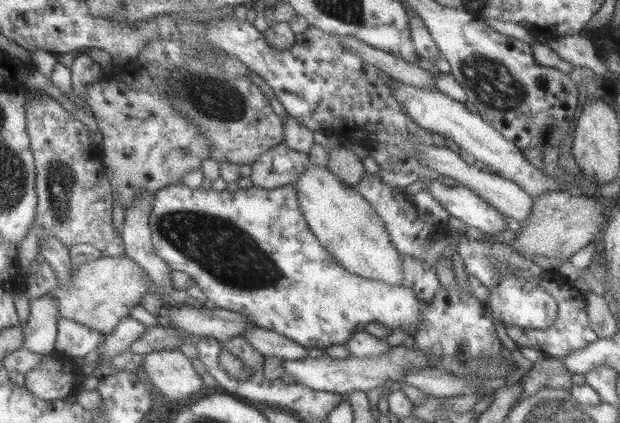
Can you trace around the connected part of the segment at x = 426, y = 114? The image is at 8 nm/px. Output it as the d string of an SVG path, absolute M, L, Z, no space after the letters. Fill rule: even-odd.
M391 80L394 101L402 108L402 111L420 128L426 128L434 134L450 139L458 145L459 149L472 154L477 165L488 166L494 170L495 175L510 180L511 183L520 186L522 190L530 194L532 198L540 193L548 192L545 184L545 175L530 164L522 151L506 140L497 130L494 130L476 113L468 112L462 102L451 100L440 91L421 90Z

